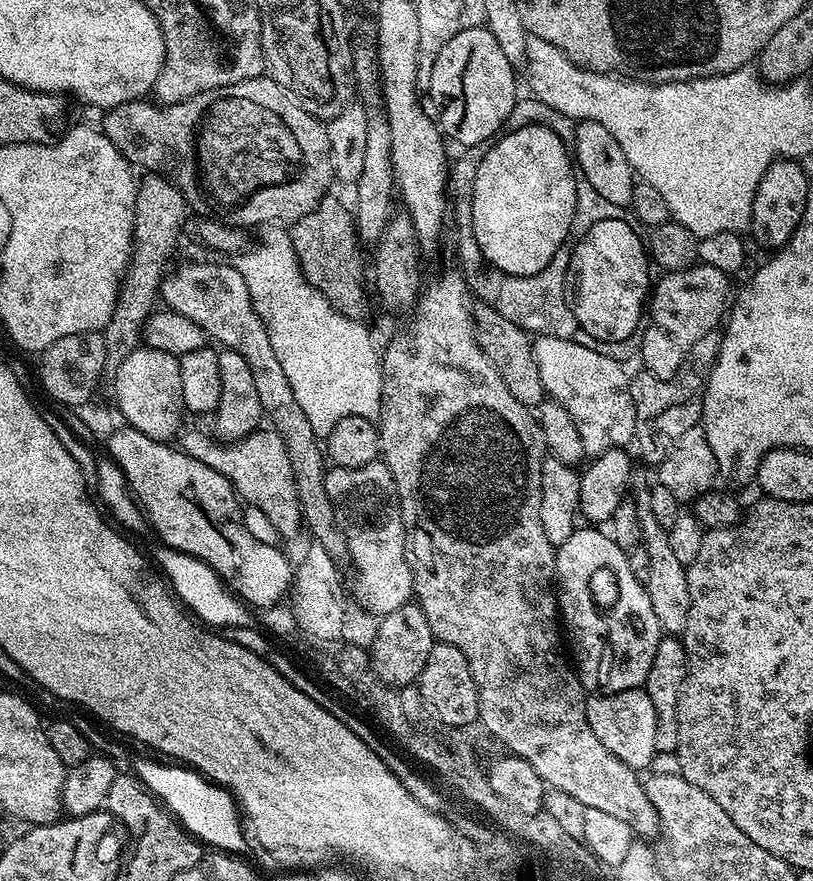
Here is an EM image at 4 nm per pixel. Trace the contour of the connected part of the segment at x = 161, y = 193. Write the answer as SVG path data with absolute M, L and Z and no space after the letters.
M160 174L145 175L148 177L142 180L136 193L136 231L132 263L126 274L126 286L121 287L112 321L102 330L104 344L108 347L108 359L113 365L122 363L135 348L141 347L144 322L158 304L161 281L166 272L164 263L175 254L180 231L184 228L184 219L190 216L188 201L184 199L179 187L173 181L171 184L156 175Z

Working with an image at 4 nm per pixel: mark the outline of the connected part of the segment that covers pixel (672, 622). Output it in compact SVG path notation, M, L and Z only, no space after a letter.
M640 474L633 475L630 492L635 499L640 519L640 539L650 556L650 578L646 583L650 606L654 606L654 614L665 633L683 633L690 614L688 569L685 564L678 562L674 550L670 550L667 531L662 526L658 526L658 521L650 510L650 480Z

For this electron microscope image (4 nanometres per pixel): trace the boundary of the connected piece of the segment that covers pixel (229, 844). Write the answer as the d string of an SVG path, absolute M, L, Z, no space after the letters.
M140 760L134 769L135 775L201 843L212 844L222 852L244 854L240 852L247 850L248 842L240 824L238 805L229 790L216 785L195 769L170 762L164 763L168 764L156 760Z

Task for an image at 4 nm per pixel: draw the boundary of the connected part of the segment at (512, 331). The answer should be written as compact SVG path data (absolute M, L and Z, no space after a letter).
M473 303L470 311L476 330L476 344L482 354L486 354L488 361L495 366L496 373L500 375L512 397L523 404L525 409L535 409L545 399L546 393L542 378L538 375L538 362L534 358L533 337L510 322L510 318L502 318L502 314L491 303Z

